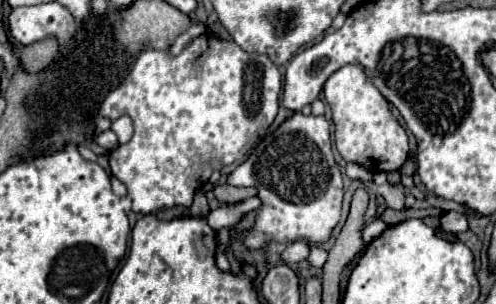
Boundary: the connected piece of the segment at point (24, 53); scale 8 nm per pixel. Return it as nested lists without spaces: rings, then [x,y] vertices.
[[[43,39],[39,43],[31,43],[27,47],[17,47],[21,67],[27,73],[39,73],[43,71],[55,57],[57,53],[57,43],[55,39]]]

